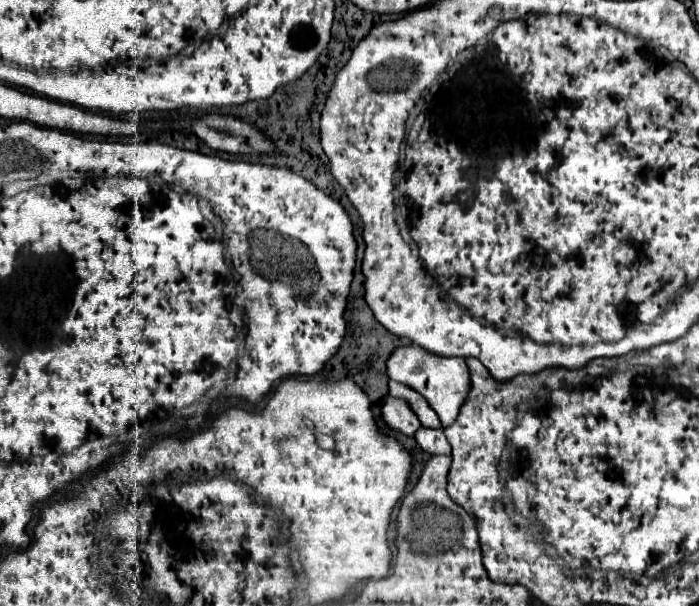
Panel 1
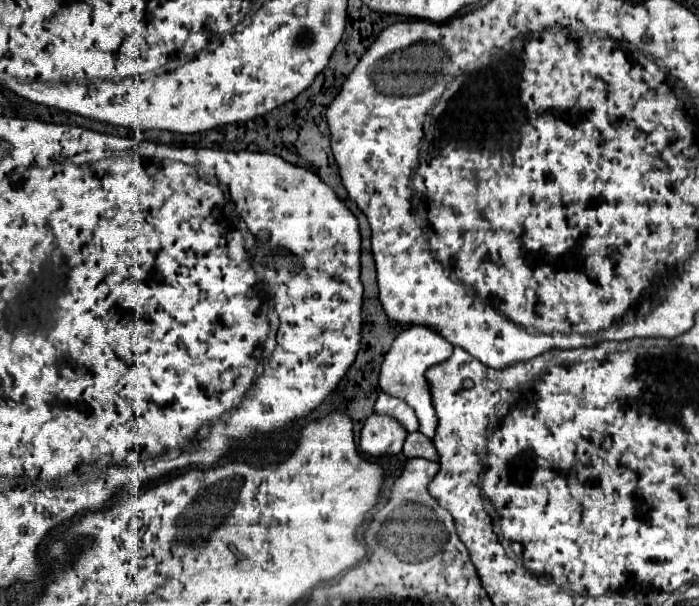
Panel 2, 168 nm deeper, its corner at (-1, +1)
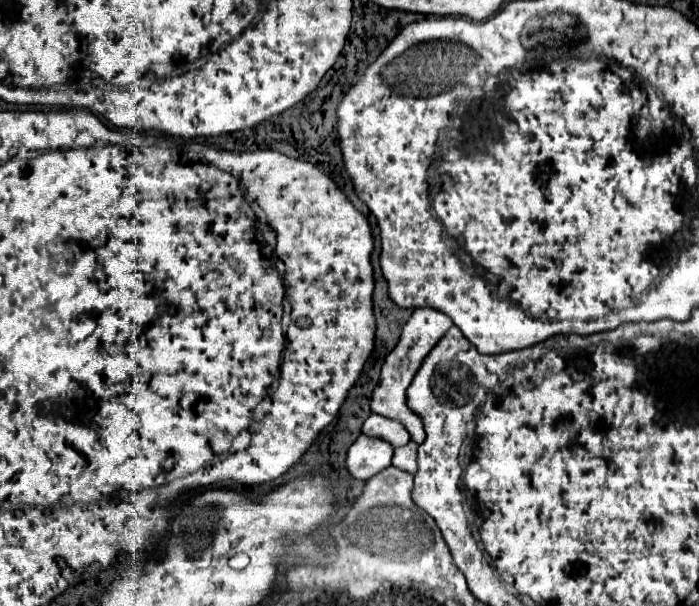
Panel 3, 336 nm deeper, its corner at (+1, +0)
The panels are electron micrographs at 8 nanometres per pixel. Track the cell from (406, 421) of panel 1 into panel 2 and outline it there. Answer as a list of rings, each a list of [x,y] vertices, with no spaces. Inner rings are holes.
[[[372,414],[360,432],[360,448],[370,456],[398,454],[406,440],[406,428],[388,414]]]

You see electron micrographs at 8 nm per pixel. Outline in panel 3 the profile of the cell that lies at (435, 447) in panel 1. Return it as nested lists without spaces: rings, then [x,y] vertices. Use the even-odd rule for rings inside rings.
[[[412,441],[408,445],[404,445],[404,447],[394,449],[392,465],[402,469],[402,471],[406,471],[406,473],[416,473],[416,461],[414,461],[416,449],[418,449],[418,445],[414,445]]]

